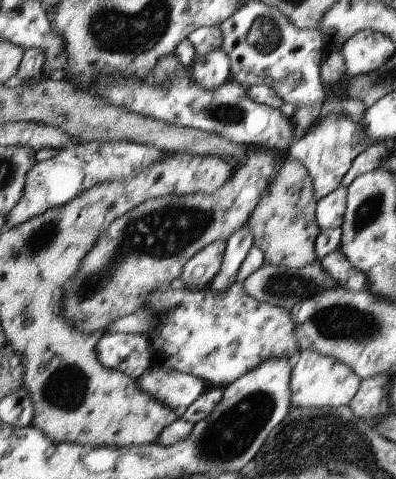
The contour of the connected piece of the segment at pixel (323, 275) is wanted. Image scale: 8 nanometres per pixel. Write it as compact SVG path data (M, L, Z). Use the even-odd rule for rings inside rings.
M319 259L302 268L290 268L284 265L276 266L265 262L245 281L242 281L241 285L249 297L288 310L291 310L294 305L298 305L300 301L314 296L317 291L323 291L325 288L341 288L341 285L336 283L336 279L322 268Z

